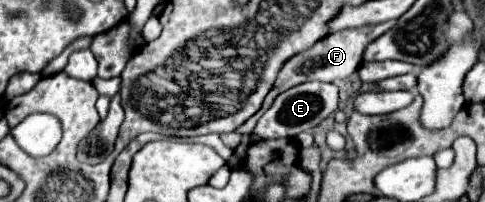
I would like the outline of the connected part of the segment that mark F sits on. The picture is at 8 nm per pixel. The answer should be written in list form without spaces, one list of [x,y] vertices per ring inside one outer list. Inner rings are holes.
[[[389,20],[385,24],[377,24],[377,26],[365,26],[365,28],[357,28],[357,30],[345,30],[345,32],[335,32],[335,34],[329,34],[325,36],[323,40],[319,40],[313,48],[305,50],[305,52],[299,52],[297,56],[293,56],[291,60],[285,62],[285,66],[281,68],[281,72],[277,74],[277,80],[271,88],[271,92],[267,94],[261,110],[255,113],[244,124],[235,130],[239,134],[251,134],[255,128],[261,114],[273,104],[275,98],[285,92],[287,88],[293,88],[297,84],[303,84],[303,82],[311,82],[311,80],[319,80],[319,82],[333,82],[335,78],[347,78],[351,76],[359,64],[361,64],[361,52],[365,50],[365,46],[369,42],[373,42],[375,38],[379,38],[381,34],[385,34],[387,30],[391,30],[393,26],[397,24],[397,20]]]

